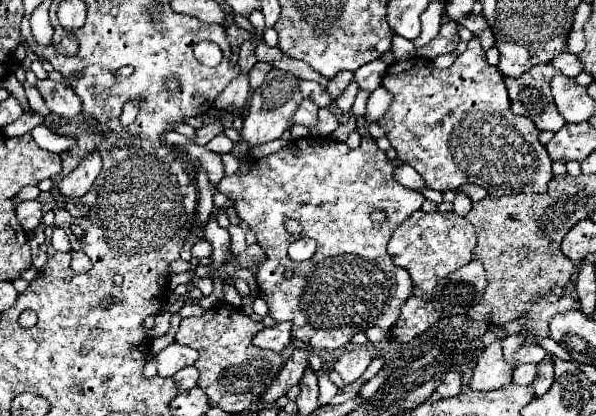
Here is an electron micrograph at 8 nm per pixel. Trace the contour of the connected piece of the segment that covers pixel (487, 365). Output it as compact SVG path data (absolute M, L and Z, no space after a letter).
M496 341L480 355L470 379L470 389L492 391L492 389L502 389L510 383L512 383L512 367L506 365L502 357L502 345L500 341Z

